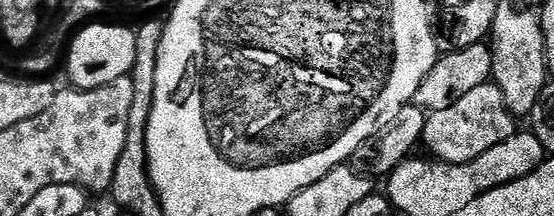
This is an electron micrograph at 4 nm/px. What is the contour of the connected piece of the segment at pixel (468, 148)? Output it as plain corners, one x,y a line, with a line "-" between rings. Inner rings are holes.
488,84
481,88
473,88
466,96
461,96
457,104
449,104
449,108
430,111
422,134
422,145
427,145
426,153
432,159
439,159
453,165
461,165
475,160
489,148
504,143
517,131
517,118
511,114
505,104
505,96
501,96
499,87

